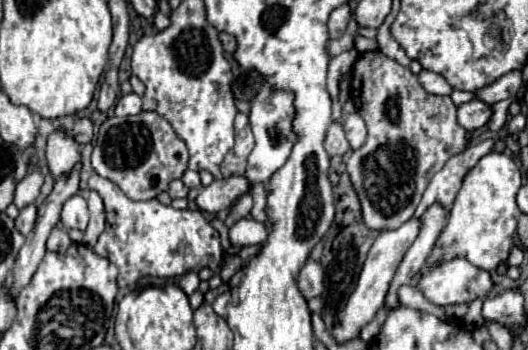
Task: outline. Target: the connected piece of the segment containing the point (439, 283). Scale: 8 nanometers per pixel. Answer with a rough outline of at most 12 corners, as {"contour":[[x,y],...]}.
{"contour":[[464,258],[422,274],[418,288],[438,306],[490,294],[492,276]]}

